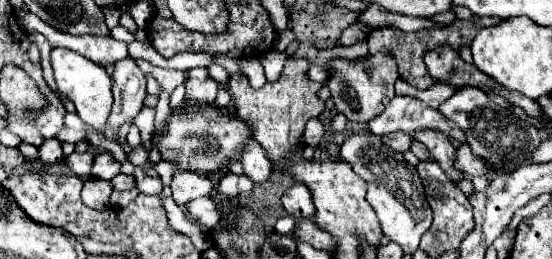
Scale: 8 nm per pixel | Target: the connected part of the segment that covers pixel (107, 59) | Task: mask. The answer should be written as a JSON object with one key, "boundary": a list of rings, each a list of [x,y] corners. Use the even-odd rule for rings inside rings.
{"boundary":[[[31,17],[33,31],[43,33],[51,47],[69,47],[75,53],[81,53],[83,57],[91,59],[97,65],[115,65],[117,61],[127,57],[127,43],[115,41],[113,37],[73,37],[69,33],[55,33],[55,29],[49,29],[41,19]]]}

